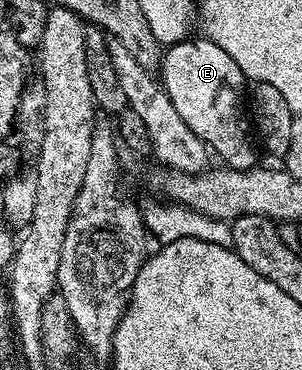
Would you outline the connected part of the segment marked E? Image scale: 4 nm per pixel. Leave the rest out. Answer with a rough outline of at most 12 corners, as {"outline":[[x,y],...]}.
{"outline":[[205,36],[166,47],[177,116],[233,170],[256,169],[237,60]]}

